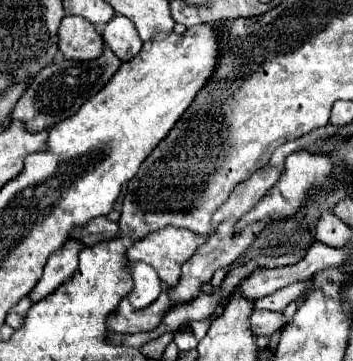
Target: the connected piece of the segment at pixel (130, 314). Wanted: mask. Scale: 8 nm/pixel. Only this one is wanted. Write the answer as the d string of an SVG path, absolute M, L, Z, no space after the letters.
M161 293L155 303L151 303L145 309L133 309L127 299L121 301L115 315L109 317L109 327L117 333L149 333L159 327L163 315L173 307L175 303L167 293Z

